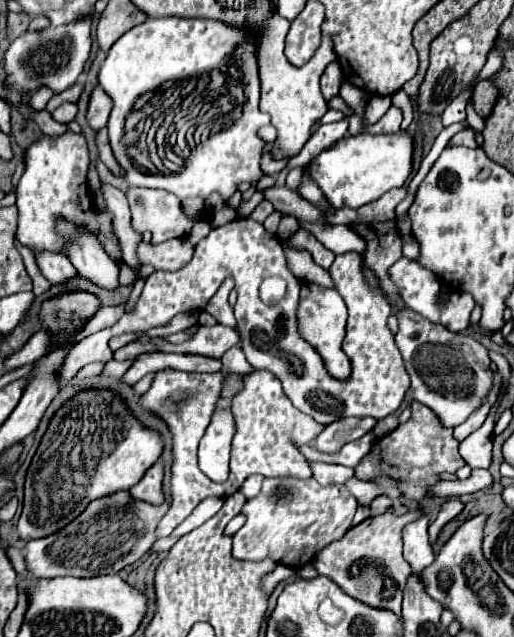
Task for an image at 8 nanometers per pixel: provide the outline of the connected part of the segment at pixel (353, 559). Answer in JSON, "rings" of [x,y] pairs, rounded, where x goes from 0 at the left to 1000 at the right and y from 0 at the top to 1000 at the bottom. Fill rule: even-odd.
{"rings":[[[759,801],[743,810],[716,813],[619,867],[607,885],[619,901],[646,907],[689,942],[782,967],[782,926],[798,907],[798,885],[782,873],[782,829],[813,810],[821,810],[813,801],[798,801],[786,810],[767,810]]]}

